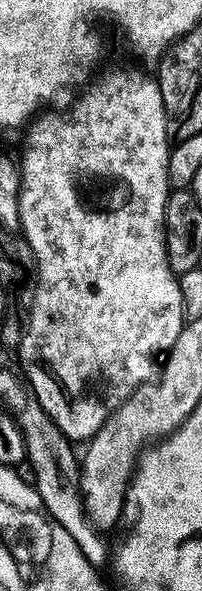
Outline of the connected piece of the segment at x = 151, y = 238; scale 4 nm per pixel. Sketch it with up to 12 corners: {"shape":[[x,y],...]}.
{"shape":[[158,81],[22,148],[29,391],[88,442],[184,327]]}

